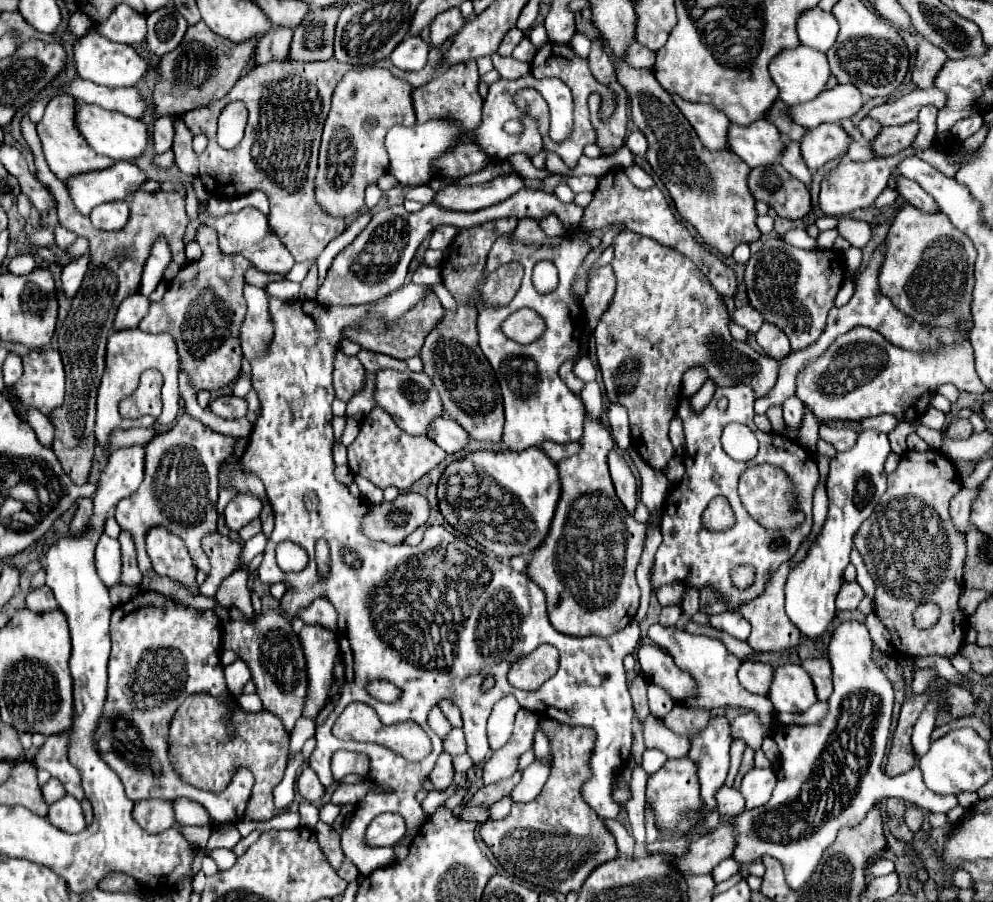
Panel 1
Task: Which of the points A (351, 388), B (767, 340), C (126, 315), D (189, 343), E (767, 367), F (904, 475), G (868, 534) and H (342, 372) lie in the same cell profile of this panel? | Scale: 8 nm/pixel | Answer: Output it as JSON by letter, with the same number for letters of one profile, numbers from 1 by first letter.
{"A":1,"B":2,"C":3,"D":4,"E":5,"F":6,"G":6,"H":1}

